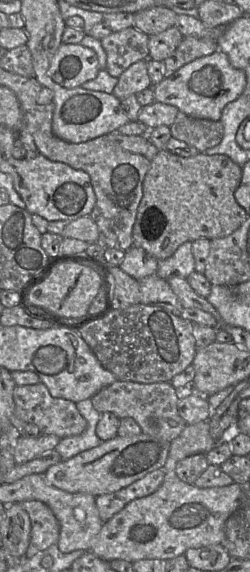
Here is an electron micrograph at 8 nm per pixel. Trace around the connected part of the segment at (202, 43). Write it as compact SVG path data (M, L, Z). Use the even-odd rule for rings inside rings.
M186 36L182 39L175 52L165 59L164 77L170 77L185 64L207 55L211 55L218 49L216 41L207 38Z

